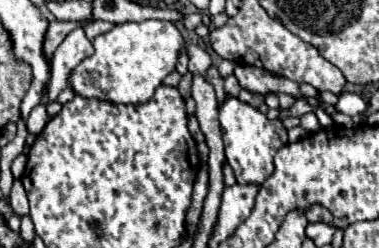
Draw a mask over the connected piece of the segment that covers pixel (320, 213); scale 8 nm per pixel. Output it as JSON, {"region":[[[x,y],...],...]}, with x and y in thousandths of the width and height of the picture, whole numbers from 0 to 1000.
{"region":[[[826,823],[826,831],[810,847],[810,887],[815,887],[815,895],[842,895],[842,887],[852,887],[852,895],[879,895],[879,871],[873,871],[873,855],[868,855],[863,839],[852,839],[847,823]]]}

